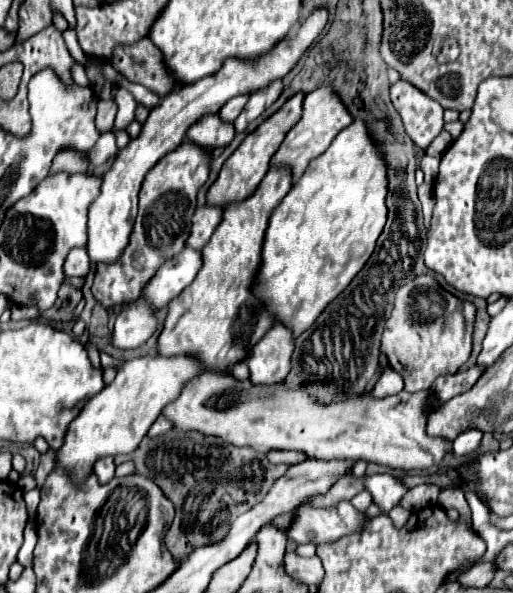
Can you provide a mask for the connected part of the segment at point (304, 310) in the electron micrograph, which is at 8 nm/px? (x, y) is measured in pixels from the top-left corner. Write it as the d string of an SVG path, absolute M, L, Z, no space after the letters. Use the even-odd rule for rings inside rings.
M356 119L350 127L340 131L334 143L316 159L310 161L302 179L294 183L282 203L272 211L264 247L262 247L262 263L258 267L256 279L252 283L254 295L262 301L262 305L274 315L276 323L286 325L294 337L302 335L314 319L332 303L356 277L356 273L370 259L376 239L382 233L386 223L386 165L378 151L374 151L374 143L366 133L366 125ZM354 247L362 247L364 255L356 255Z

